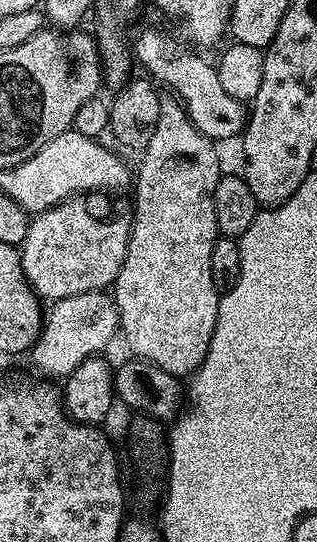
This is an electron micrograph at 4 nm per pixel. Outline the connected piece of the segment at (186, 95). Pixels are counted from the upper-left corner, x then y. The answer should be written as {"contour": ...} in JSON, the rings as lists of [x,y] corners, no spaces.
{"contour":[[[146,30],[136,38],[132,54],[137,65],[139,62],[151,79],[159,83],[167,82],[175,90],[171,91],[180,99],[186,113],[190,115],[190,122],[196,124],[196,128],[204,137],[211,140],[234,137],[237,139],[245,131],[247,107],[228,96],[224,88],[220,88],[218,68],[211,59],[209,62],[198,54],[181,54],[180,51],[173,50],[172,47],[166,46],[166,38],[158,30]]]}

